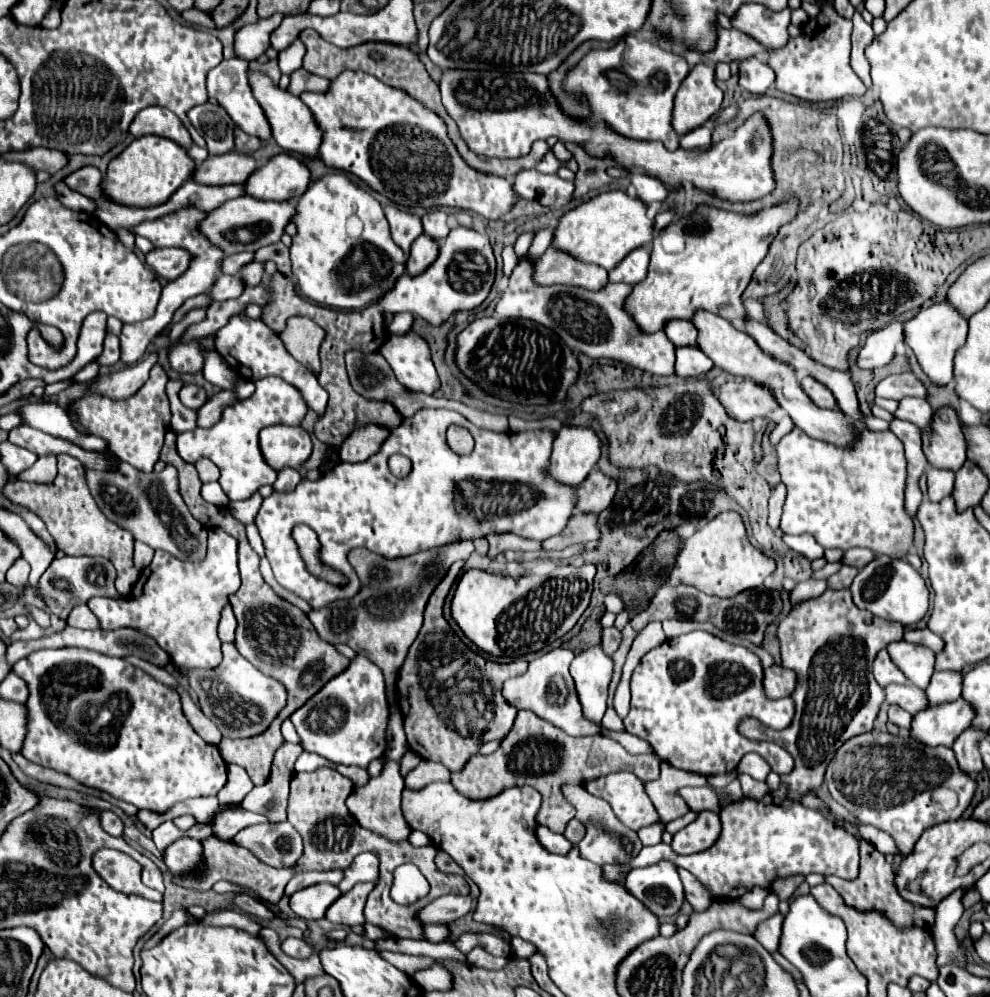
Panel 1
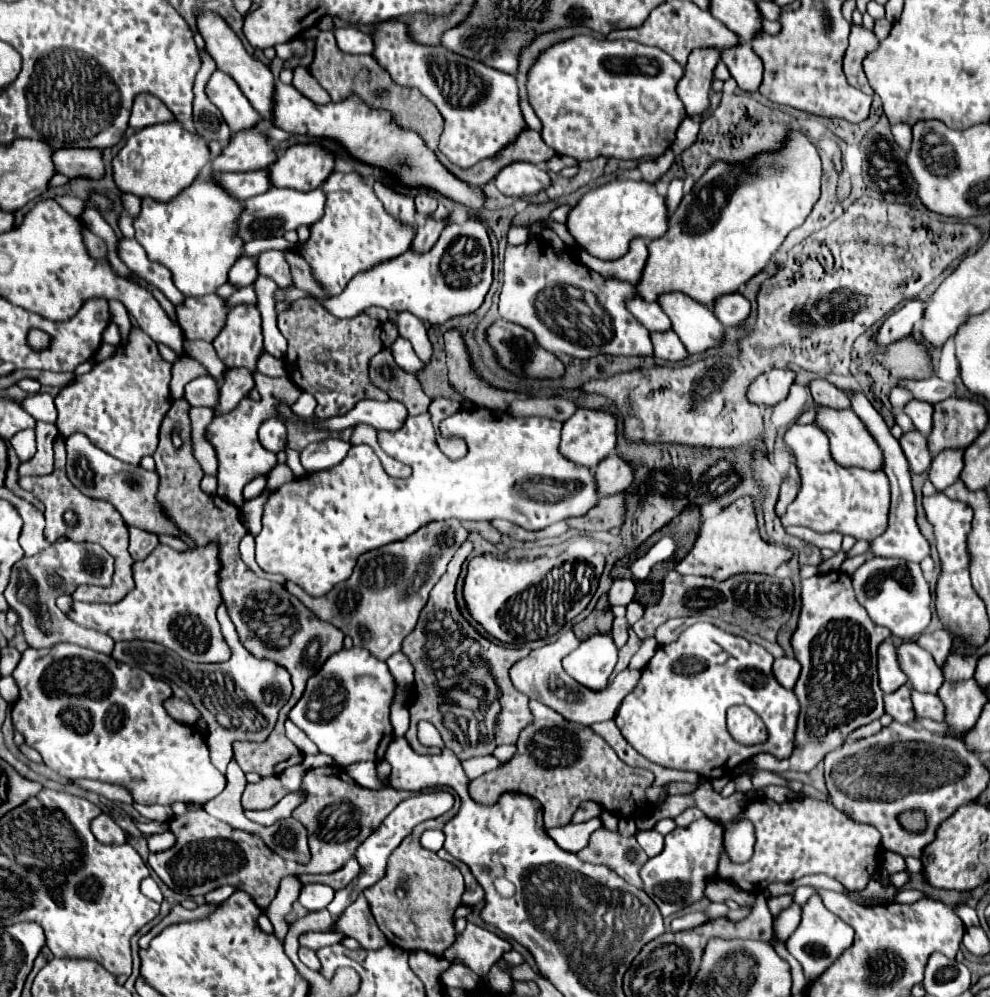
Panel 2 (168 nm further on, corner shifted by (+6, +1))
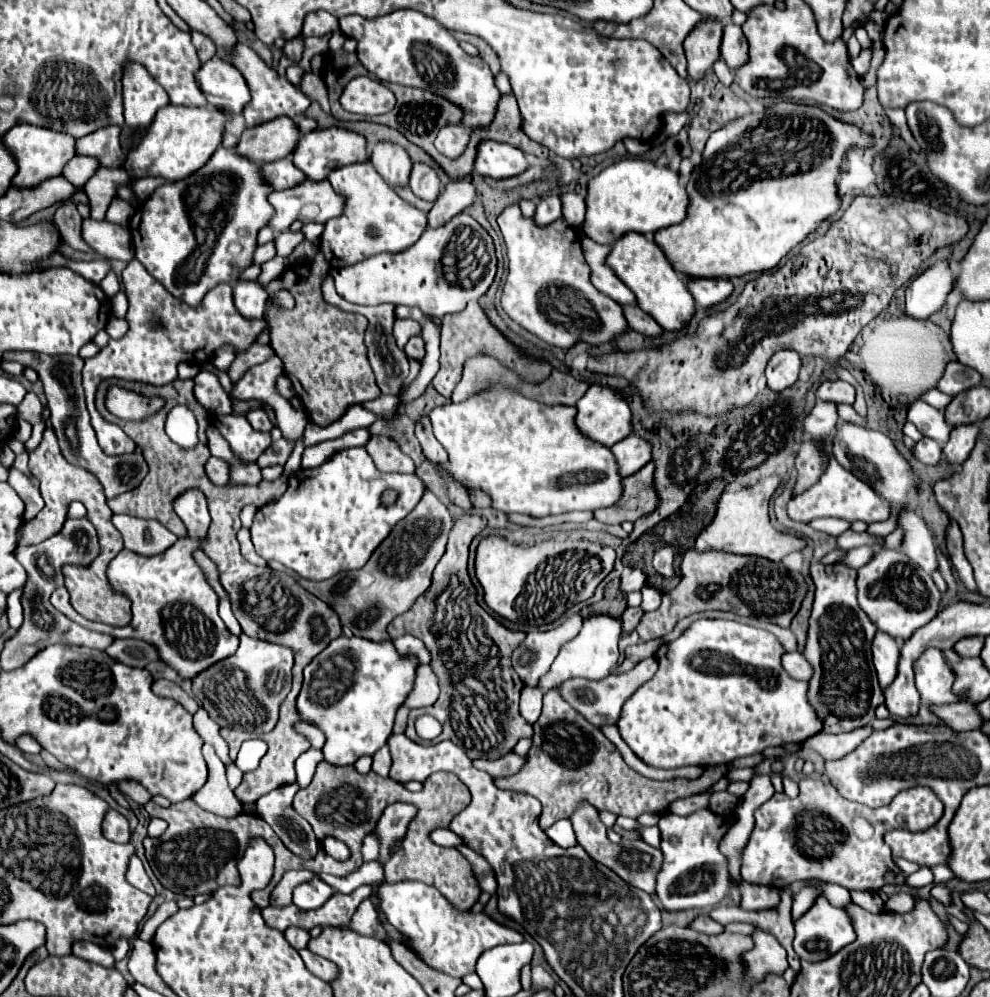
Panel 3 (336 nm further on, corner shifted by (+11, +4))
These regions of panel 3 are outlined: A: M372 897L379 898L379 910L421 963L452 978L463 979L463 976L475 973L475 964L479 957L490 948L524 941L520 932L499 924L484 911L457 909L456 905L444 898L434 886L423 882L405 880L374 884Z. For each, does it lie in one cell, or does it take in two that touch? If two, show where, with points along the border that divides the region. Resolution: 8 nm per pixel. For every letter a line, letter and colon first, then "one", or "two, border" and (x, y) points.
A: one

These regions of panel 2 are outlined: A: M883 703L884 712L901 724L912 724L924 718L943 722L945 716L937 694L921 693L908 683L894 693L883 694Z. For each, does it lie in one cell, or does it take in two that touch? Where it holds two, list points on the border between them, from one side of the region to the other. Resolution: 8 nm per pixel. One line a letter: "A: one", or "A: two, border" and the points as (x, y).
A: two, border (911, 688), (910, 705), (916, 720)

